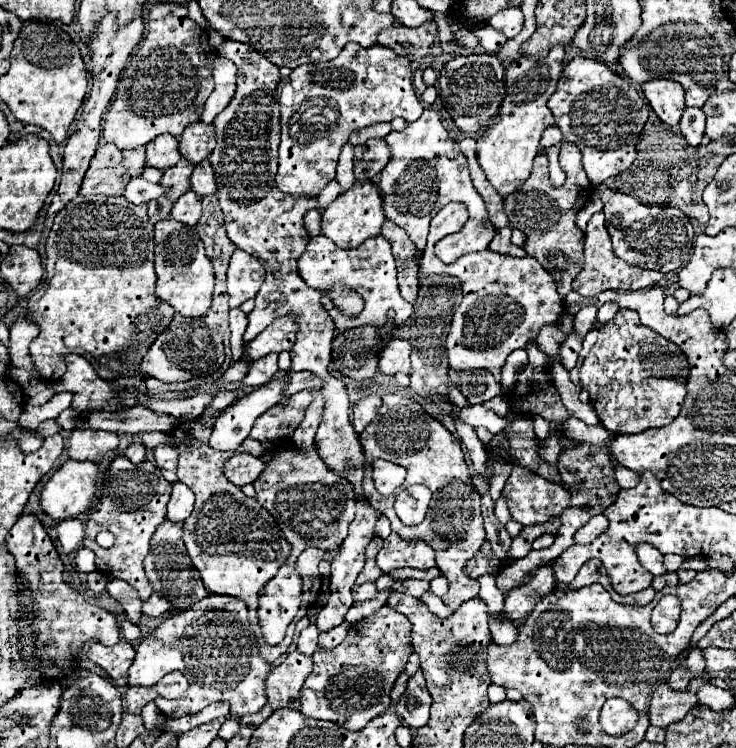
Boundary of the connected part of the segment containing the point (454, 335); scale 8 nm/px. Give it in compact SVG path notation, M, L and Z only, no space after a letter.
M457 202L447 204L435 214L429 228L429 240L419 262L419 274L451 274L459 278L463 288L463 302L455 310L455 318L447 336L449 366L457 372L485 368L489 372L495 372L497 380L501 380L499 370L501 364L505 364L505 358L513 350L525 348L529 340L535 340L543 324L555 324L563 302L557 296L553 278L533 256L515 258L509 254L491 252L487 248L485 252L465 254L453 264L443 264L433 252L435 242L447 234L457 232L464 226L468 217L467 208Z

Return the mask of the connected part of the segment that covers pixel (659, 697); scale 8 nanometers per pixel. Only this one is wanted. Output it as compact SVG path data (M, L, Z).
M703 672L691 678L691 686L683 692L673 690L667 682L659 684L651 696L649 704L649 722L659 728L667 728L671 722L683 720L685 714L697 706L697 690L709 680L709 674Z

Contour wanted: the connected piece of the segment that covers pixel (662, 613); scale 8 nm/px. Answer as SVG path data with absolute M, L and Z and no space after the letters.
M674 595L664 596L651 614L651 626L659 634L672 633L679 622L681 602Z

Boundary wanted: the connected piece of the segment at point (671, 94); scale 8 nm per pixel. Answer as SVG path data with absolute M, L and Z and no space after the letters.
M649 80L643 84L643 94L655 114L669 126L675 126L685 110L685 92L673 80Z

